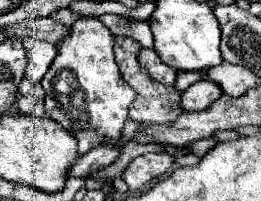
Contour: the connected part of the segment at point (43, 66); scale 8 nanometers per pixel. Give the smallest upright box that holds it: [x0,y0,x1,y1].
[24,38,56,84]

